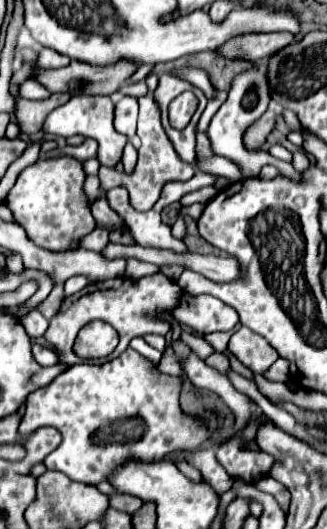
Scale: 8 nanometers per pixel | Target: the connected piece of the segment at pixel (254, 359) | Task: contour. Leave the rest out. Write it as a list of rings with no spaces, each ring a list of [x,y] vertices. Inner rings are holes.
[[[247,330],[233,334],[229,352],[251,372],[265,372],[273,364],[273,360],[279,358],[275,348],[271,348],[263,336]]]

